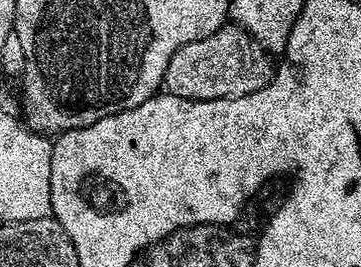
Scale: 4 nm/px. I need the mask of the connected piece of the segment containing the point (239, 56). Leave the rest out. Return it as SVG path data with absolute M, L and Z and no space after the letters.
M226 23L203 39L195 39L195 43L187 43L171 55L171 63L167 63L167 71L163 82L164 92L188 101L210 101L211 99L227 99L251 95L251 91L259 91L269 85L275 72L275 61L270 54L244 29L233 23Z

